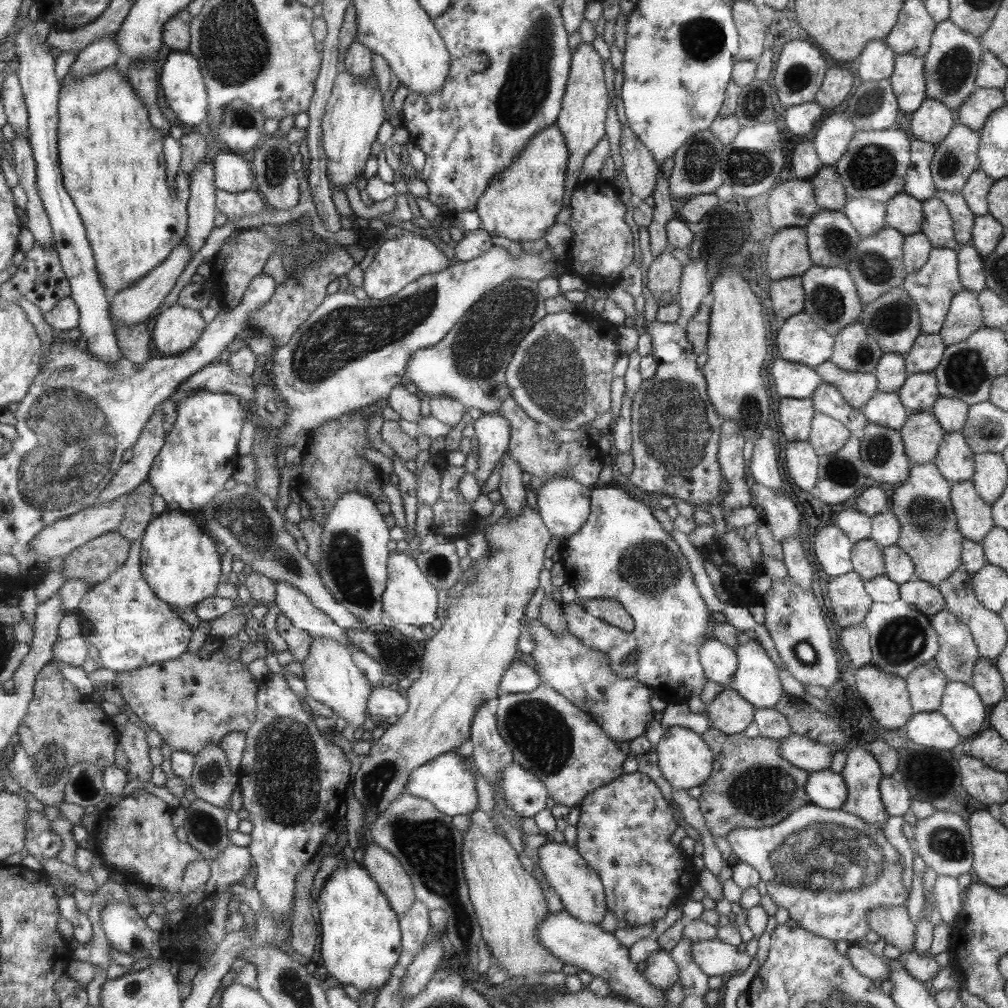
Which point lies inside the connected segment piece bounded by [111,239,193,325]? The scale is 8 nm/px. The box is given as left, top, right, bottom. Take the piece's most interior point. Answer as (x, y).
(133, 305)

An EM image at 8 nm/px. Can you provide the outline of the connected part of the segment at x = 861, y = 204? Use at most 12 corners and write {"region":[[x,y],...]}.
{"region":[[848,198],[842,210],[864,238],[887,227],[887,203]]}

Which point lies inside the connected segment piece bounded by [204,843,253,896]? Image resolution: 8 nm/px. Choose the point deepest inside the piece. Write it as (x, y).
(232, 863)

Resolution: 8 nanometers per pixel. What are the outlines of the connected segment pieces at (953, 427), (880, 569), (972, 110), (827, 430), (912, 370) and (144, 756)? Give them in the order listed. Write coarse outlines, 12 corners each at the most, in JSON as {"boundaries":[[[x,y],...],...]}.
{"boundaries":[[[941,395],[932,410],[946,433],[961,432],[970,404]],[[854,542],[854,571],[867,582],[885,575],[883,547]],[[978,87],[958,108],[960,122],[980,132],[1002,108],[1003,90]],[[815,412],[807,442],[820,457],[841,451],[852,435],[843,422]],[[921,334],[906,355],[909,374],[933,372],[947,345]],[[127,724],[120,744],[129,759],[129,781],[150,782],[147,732]]]}

